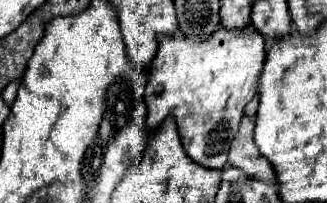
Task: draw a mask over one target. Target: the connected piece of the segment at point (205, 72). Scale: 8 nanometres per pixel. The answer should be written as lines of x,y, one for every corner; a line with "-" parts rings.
253,27
245,31
227,31
217,29
207,41
199,43
187,37
167,37
159,35
159,49
149,69
149,81
145,85
145,103
149,109
145,131
153,133
161,127
161,123
171,117
177,123
177,131
181,135
181,143
185,153
207,169
225,169
229,145
239,129
239,121
243,117
245,105
253,99
259,87
261,67
265,63
265,39

